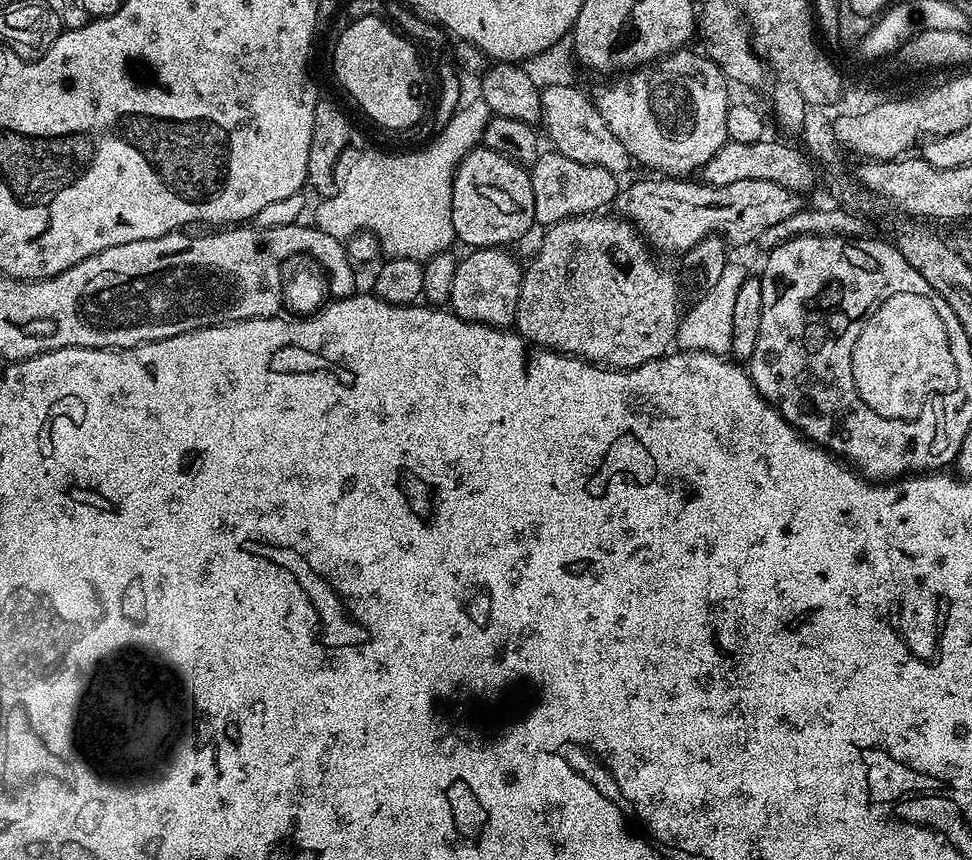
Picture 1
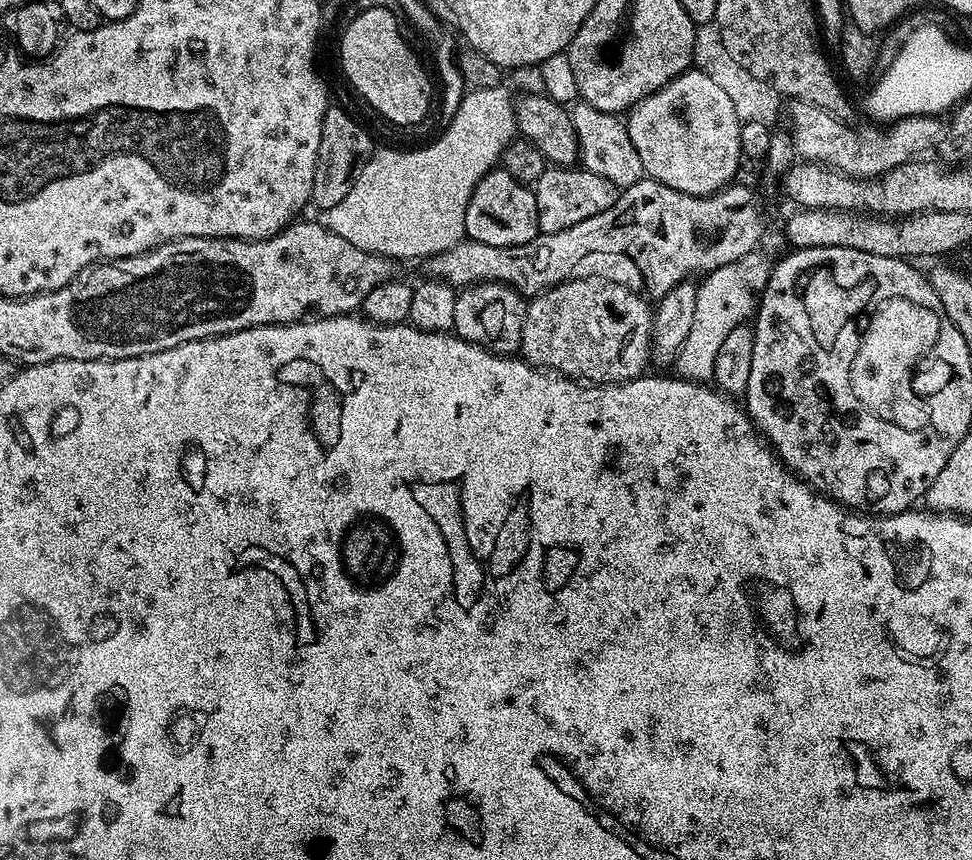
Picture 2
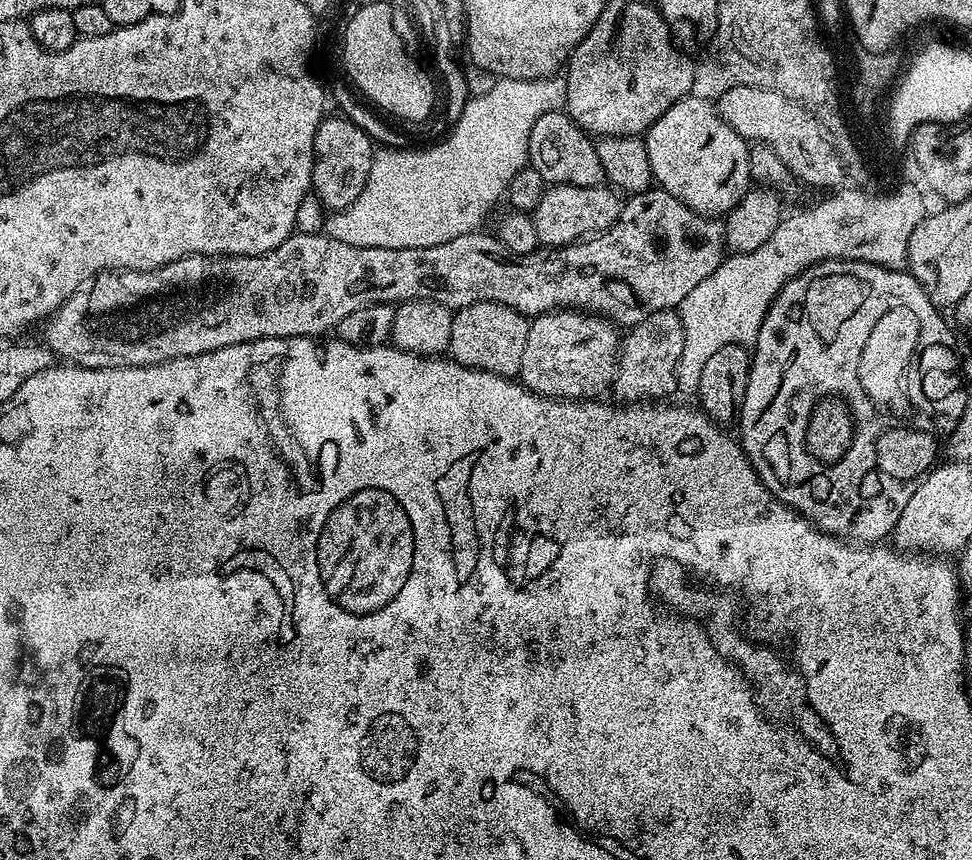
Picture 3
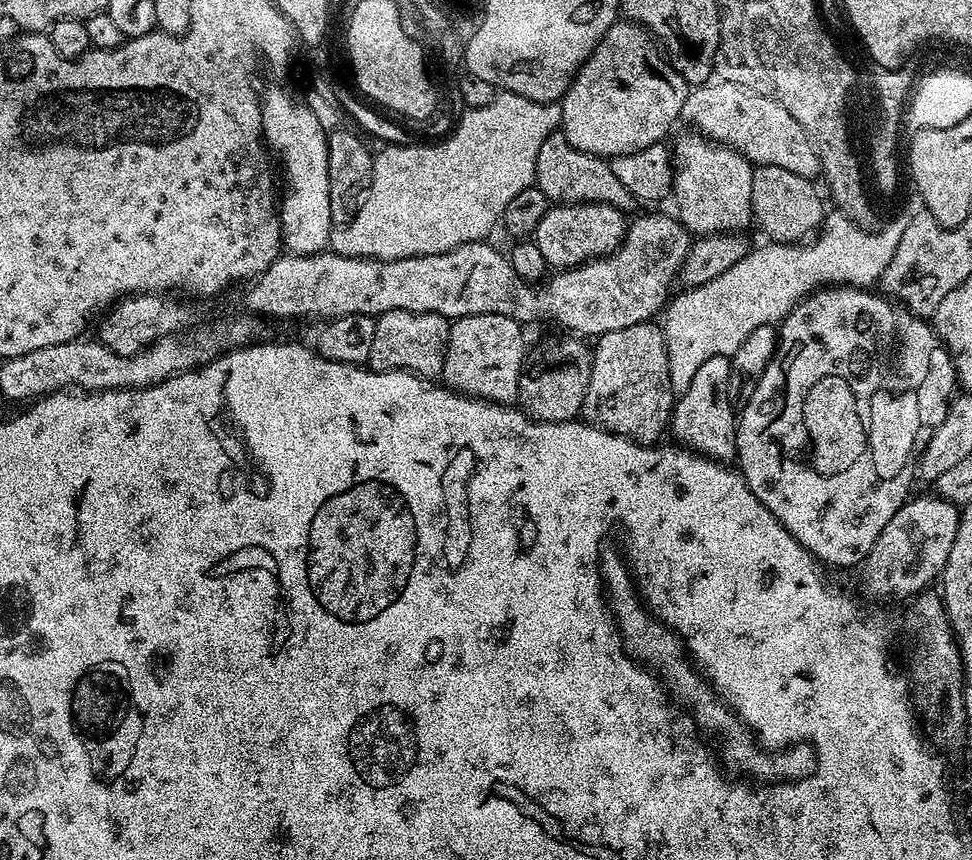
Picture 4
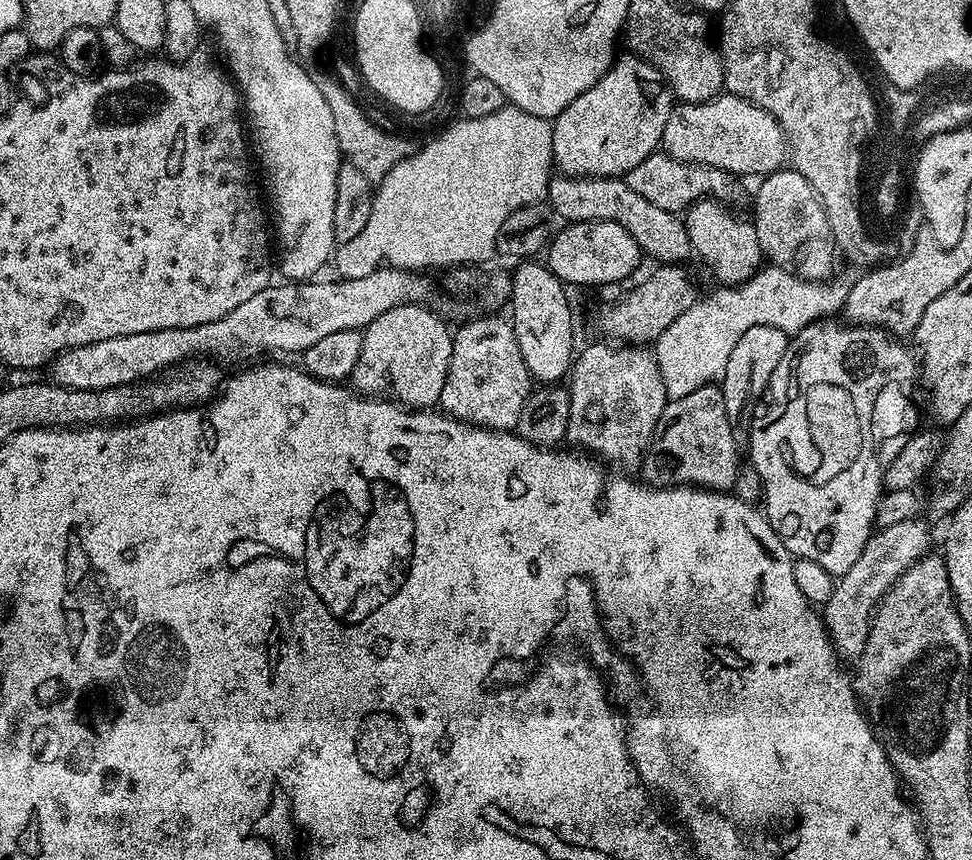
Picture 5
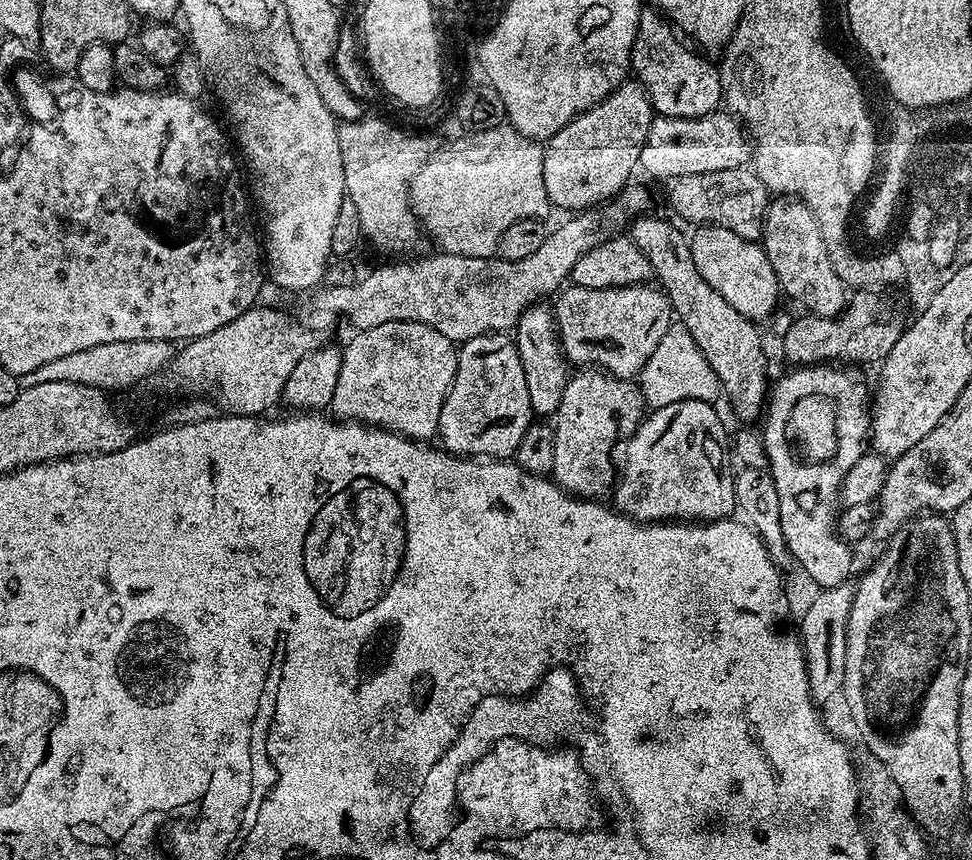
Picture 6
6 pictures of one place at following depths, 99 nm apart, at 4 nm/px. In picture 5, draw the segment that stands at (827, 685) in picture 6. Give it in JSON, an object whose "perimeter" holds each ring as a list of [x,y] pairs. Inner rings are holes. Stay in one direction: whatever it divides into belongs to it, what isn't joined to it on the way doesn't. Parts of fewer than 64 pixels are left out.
{"perimeter":[[[913,518],[898,522],[895,526],[876,528],[862,554],[858,554],[858,562],[854,562],[854,566],[850,566],[850,570],[846,570],[846,574],[842,574],[833,583],[836,585],[824,604],[822,619],[832,640],[832,648],[841,661],[852,662],[860,657],[866,646],[868,628],[872,625],[872,613],[876,611],[877,604],[915,560],[929,555],[928,543],[932,536],[922,521],[923,519]]]}

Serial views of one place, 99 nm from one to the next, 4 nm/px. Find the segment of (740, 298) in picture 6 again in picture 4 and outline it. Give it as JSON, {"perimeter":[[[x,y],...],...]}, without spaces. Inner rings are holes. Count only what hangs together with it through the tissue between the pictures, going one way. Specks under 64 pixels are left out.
{"perimeter":[[[685,131],[685,136],[680,136],[674,144],[674,175],[672,178],[672,192],[676,196],[675,215],[689,233],[697,237],[717,236],[720,232],[734,232],[737,234],[745,231],[747,224],[753,223],[752,214],[752,169],[753,164],[742,154],[734,149],[727,148],[725,144],[715,144],[695,131]]]}

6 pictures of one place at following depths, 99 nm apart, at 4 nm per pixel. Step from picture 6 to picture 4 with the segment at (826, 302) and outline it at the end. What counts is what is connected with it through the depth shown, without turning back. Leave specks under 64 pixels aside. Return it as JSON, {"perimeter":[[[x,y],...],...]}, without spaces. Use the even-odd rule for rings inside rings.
{"perimeter":[[[756,166],[752,169],[752,214],[755,227],[765,232],[769,241],[778,244],[794,244],[809,239],[824,223],[826,207],[816,193],[817,185],[798,174],[790,174],[790,170],[782,170],[782,166]]]}

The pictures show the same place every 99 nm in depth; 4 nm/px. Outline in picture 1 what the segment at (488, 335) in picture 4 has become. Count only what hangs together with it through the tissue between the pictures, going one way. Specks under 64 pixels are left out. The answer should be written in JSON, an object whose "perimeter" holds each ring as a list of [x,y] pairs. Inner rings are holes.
{"perimeter":[[[503,247],[478,248],[469,251],[469,256],[464,256],[459,261],[447,301],[451,311],[463,320],[470,320],[474,324],[488,324],[491,328],[507,329],[515,325],[518,294],[524,274],[522,264],[508,252],[511,251]]]}

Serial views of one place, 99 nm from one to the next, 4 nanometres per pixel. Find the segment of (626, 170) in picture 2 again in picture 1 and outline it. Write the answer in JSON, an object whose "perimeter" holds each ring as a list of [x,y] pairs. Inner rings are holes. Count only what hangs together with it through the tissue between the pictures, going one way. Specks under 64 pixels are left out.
{"perimeter":[[[573,85],[550,86],[540,94],[540,114],[542,128],[552,139],[551,147],[557,152],[566,154],[566,158],[574,158],[574,162],[586,162],[586,166],[602,166],[602,170],[610,170],[617,176],[623,177],[628,167],[633,167],[632,156],[618,142],[614,130],[606,126],[606,118],[596,108],[595,99],[584,92],[579,92]]]}

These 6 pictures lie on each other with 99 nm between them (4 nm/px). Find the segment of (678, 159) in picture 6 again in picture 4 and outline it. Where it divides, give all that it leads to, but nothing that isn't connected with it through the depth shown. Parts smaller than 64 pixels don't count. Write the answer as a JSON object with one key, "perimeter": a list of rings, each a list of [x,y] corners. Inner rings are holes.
{"perimeter":[[[717,79],[715,82],[695,85],[689,91],[680,114],[683,123],[688,123],[689,129],[713,140],[715,144],[725,144],[727,148],[734,149],[745,156],[753,166],[782,166],[782,170],[790,170],[790,174],[798,174],[811,181],[821,175],[820,156],[816,153],[811,138],[806,134],[806,130],[802,130],[798,118],[794,118],[794,114],[790,114],[790,110],[786,110],[786,106],[782,106],[774,98],[758,94],[741,84]]]}

